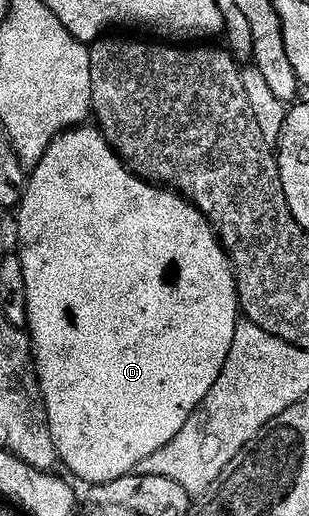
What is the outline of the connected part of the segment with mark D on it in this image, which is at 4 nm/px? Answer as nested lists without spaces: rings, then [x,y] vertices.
[[[76,127],[67,130],[65,133],[59,134],[52,141],[51,146],[45,151],[45,155],[41,159],[41,163],[37,163],[35,169],[30,170],[27,178],[27,188],[23,190],[23,201],[17,207],[19,213],[19,249],[17,255],[21,259],[21,267],[25,271],[25,299],[27,300],[27,323],[26,332],[31,338],[31,351],[33,354],[33,368],[39,386],[39,392],[43,399],[43,406],[47,408],[47,423],[53,443],[59,452],[59,459],[62,468],[67,468],[72,473],[72,478],[80,477],[81,480],[87,481],[88,486],[104,485],[110,481],[116,481],[122,477],[135,473],[137,463],[141,463],[141,459],[149,459],[149,455],[153,455],[157,451],[161,451],[161,447],[165,447],[175,436],[177,431],[181,431],[181,427],[185,427],[185,423],[191,418],[192,413],[198,409],[199,404],[209,395],[209,391],[213,387],[213,383],[217,383],[217,379],[221,375],[221,371],[225,367],[225,359],[229,359],[229,351],[233,347],[233,335],[235,328],[239,326],[241,320],[241,310],[239,308],[239,292],[235,286],[235,272],[231,269],[231,259],[223,250],[222,243],[219,242],[215,235],[215,230],[205,219],[205,215],[197,206],[192,205],[186,197],[173,189],[152,185],[150,181],[143,181],[127,168],[122,159],[111,150],[111,144],[103,138],[103,134],[98,128]]]

